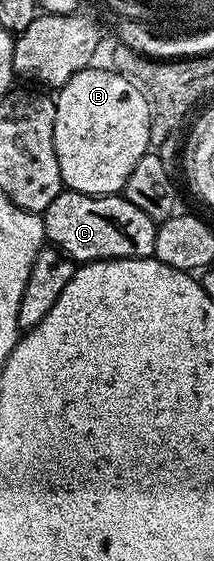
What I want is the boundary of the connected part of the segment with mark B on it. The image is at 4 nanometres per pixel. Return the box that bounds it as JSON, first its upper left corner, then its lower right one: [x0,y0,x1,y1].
[55,68,151,197]

